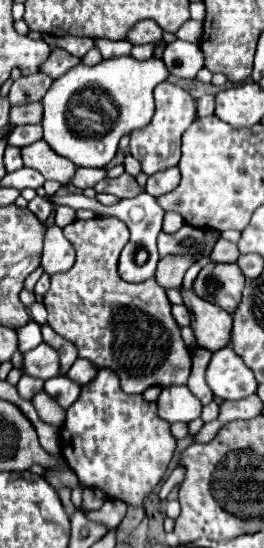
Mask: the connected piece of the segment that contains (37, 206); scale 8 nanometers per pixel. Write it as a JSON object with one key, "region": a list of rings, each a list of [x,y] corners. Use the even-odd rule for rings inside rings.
{"region":[[[36,196],[34,200],[30,200],[28,210],[34,212],[42,222],[46,222],[46,218],[56,210],[56,206],[54,206],[54,202],[48,196]]]}

